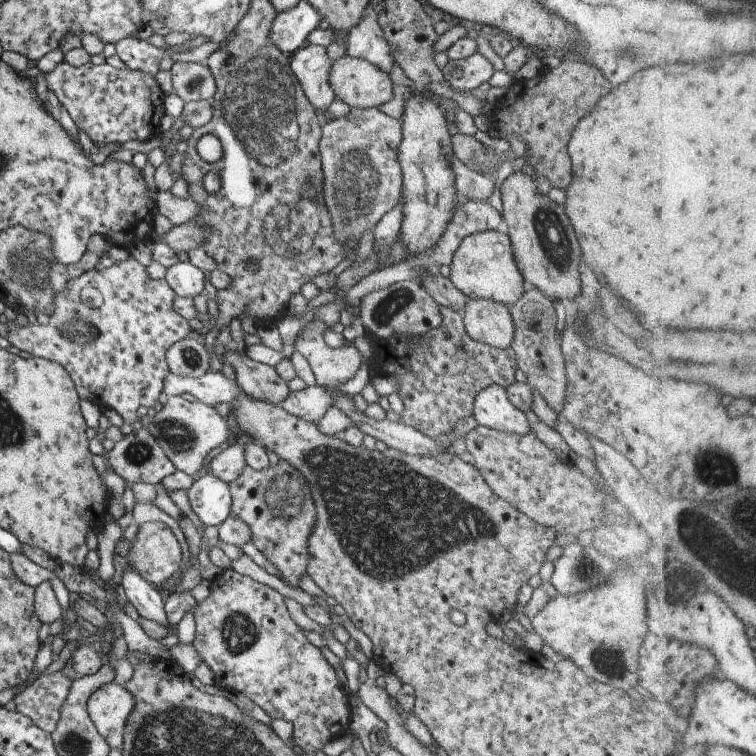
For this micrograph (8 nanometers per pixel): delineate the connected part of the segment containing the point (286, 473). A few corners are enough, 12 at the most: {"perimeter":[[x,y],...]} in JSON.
{"perimeter":[[279,460],[228,485],[229,515],[297,586],[316,516],[306,480]]}

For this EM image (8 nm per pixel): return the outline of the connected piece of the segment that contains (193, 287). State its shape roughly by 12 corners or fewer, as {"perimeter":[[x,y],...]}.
{"perimeter":[[189,261],[166,269],[177,297],[203,292],[203,271]]}

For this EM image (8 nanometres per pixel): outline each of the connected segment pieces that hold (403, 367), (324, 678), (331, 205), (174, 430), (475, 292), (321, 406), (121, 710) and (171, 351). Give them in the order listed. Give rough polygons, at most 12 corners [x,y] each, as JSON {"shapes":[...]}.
{"shapes":[[[462,315],[411,339],[371,339],[368,363],[401,382],[400,422],[428,440],[518,368],[471,340]],[[223,569],[191,643],[305,753],[348,698],[271,587]],[[400,122],[320,125],[321,192],[349,253],[400,200]],[[162,398],[146,429],[175,470],[197,476],[229,434],[201,401]],[[508,236],[463,237],[448,279],[510,306],[525,291]],[[329,388],[288,391],[278,406],[316,423],[332,405]],[[113,682],[87,699],[87,714],[109,748],[121,748],[133,707]],[[191,335],[165,353],[168,372],[199,378],[208,353]]]}

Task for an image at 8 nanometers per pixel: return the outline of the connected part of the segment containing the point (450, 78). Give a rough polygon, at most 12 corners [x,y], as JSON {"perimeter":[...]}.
{"perimeter":[[475,51],[443,60],[440,71],[451,90],[476,91],[494,70]]}

